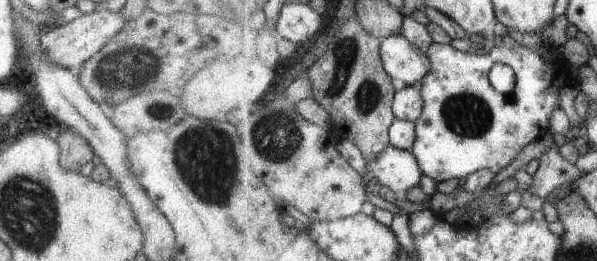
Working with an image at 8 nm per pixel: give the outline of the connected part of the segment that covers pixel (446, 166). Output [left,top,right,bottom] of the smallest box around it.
[412,41,573,185]

